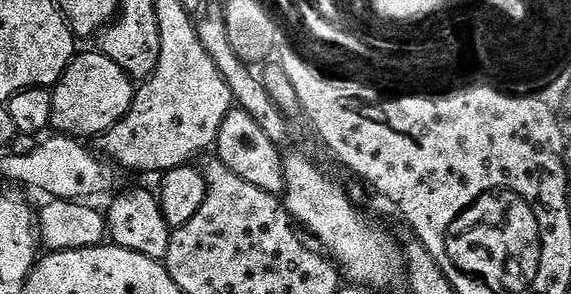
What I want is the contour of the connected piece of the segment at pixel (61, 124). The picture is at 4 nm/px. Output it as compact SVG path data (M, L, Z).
M100 51L92 52L78 52L67 71L63 71L63 75L51 89L51 126L58 134L66 137L100 138L101 134L115 127L115 123L119 123L123 115L127 115L133 102L133 78L107 55Z

